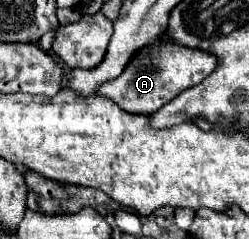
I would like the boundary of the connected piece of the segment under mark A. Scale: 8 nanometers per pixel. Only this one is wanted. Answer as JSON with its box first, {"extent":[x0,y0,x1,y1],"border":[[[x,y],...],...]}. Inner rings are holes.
{"extent":[99,38,217,116],"border":[[[161,38],[153,46],[139,50],[117,80],[111,80],[99,86],[99,94],[105,98],[111,98],[117,106],[121,106],[131,114],[147,116],[159,110],[163,102],[169,102],[171,98],[175,98],[179,90],[199,84],[207,74],[215,70],[215,66],[217,66],[217,60],[211,54],[205,54],[201,50],[189,50],[185,46],[177,46]]]}

